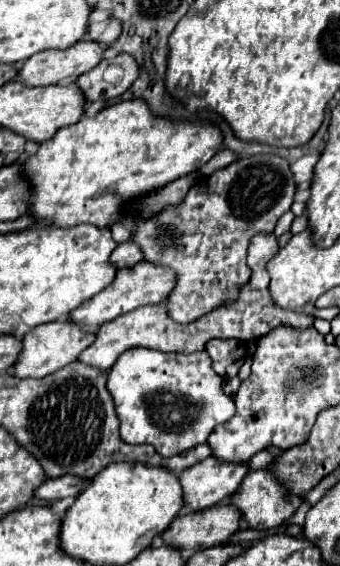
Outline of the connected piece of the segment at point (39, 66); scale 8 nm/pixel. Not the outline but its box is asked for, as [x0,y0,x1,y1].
[17,41,103,87]

